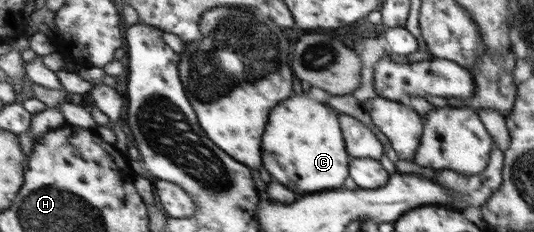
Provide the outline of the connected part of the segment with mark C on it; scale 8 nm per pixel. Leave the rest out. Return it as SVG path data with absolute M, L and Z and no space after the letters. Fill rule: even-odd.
M295 94L279 102L271 112L271 122L263 138L263 162L271 176L299 194L341 188L350 174L350 154L345 148L340 113L307 94Z

